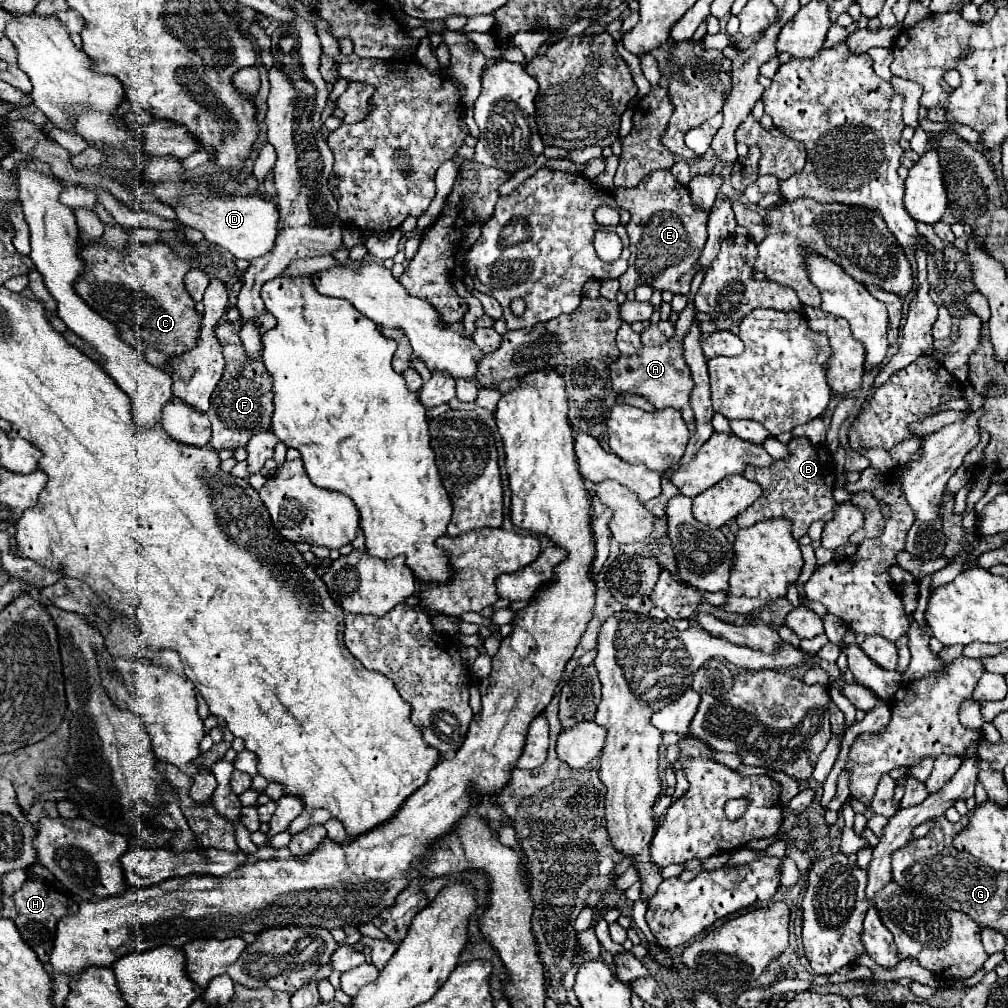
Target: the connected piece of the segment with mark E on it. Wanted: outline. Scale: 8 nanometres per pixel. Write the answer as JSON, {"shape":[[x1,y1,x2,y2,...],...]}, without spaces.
{"shape":[[663,169,651,173,649,179,641,181,637,187,617,187,613,189,615,203,631,213,627,233,631,239,629,269,619,277,621,291,629,293,637,285,651,285,659,291,667,289,671,293,689,295,689,285,699,265,697,259,707,241,707,211,695,209,689,189,675,181,675,177]]}

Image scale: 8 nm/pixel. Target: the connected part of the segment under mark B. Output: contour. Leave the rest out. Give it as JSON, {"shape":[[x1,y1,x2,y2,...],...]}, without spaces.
{"shape":[[807,437,791,439,787,443,789,457,773,461,767,469,751,467,745,471,745,477,751,481,757,481,763,487,763,495,743,513,735,517,739,527,749,527,761,519,771,517,787,517,793,521,793,537,799,539,807,533,809,525,813,521,831,521,833,519,833,507,837,501,833,499,833,487,835,487,835,467,831,461,831,455,827,449,813,445]]}

